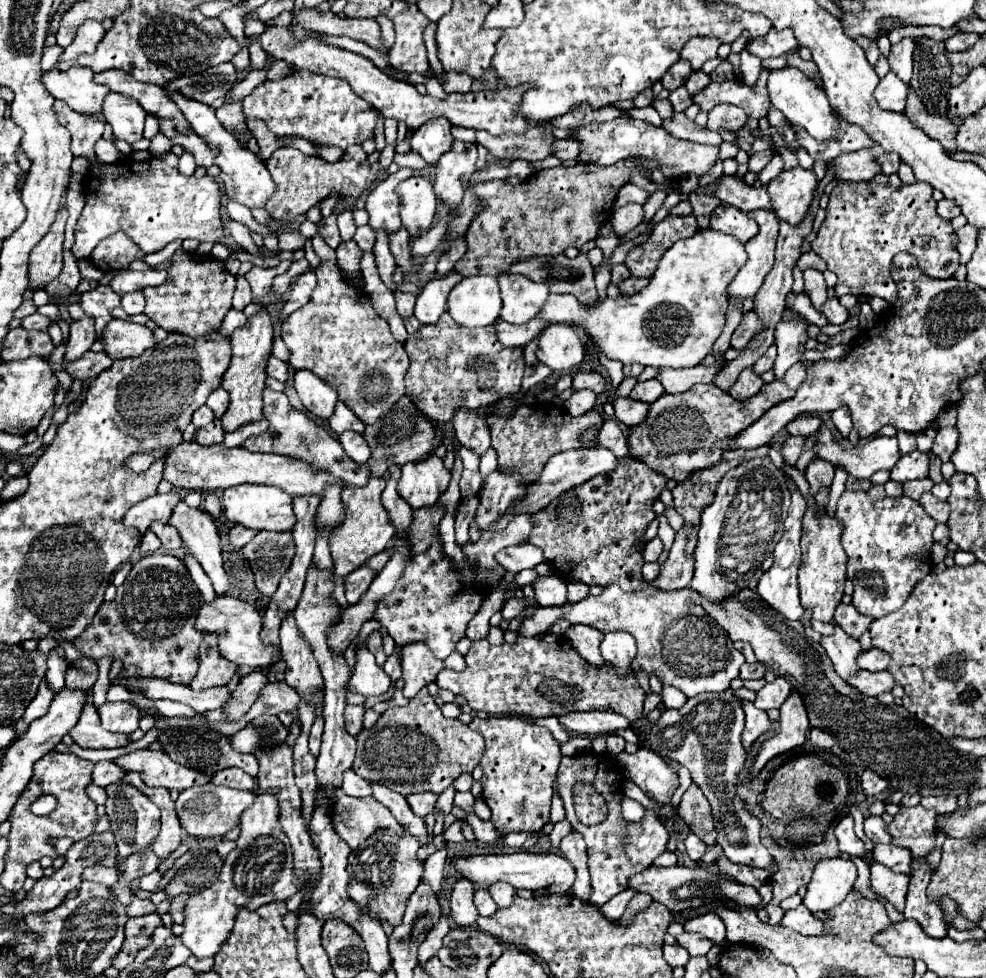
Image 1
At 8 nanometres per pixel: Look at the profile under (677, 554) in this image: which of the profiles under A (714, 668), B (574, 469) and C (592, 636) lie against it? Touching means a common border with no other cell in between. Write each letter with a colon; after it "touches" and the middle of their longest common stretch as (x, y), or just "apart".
A: touches (667, 589)
B: apart
C: apart

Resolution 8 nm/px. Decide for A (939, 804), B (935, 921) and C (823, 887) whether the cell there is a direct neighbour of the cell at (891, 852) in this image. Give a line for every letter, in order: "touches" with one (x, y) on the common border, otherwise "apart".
A: apart
B: touches (911, 867)
C: apart

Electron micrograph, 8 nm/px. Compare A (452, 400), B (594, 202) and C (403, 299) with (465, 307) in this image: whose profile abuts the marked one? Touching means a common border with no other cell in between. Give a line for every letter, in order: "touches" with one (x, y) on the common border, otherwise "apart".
A: touches (465, 325)
B: touches (481, 274)
C: apart

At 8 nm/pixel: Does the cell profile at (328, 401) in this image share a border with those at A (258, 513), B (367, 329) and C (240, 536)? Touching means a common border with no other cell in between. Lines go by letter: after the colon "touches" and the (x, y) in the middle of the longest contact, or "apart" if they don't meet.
A: apart
B: touches (321, 379)
C: apart

